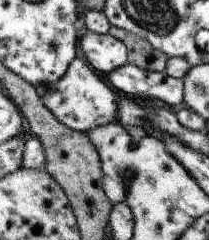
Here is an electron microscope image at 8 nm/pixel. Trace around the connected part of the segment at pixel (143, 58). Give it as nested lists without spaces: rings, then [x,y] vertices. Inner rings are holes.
[[[112,26],[109,34],[119,39],[127,49],[128,63],[149,72],[164,72],[168,57],[155,50],[145,39]]]

